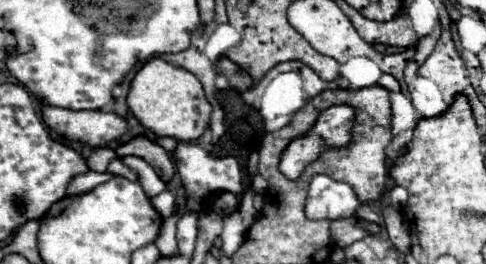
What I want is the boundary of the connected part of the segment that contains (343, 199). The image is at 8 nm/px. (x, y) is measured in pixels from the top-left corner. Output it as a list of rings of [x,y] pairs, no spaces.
[[[322,174],[312,178],[312,186],[306,198],[306,216],[310,220],[348,218],[356,212],[358,206],[360,200],[348,184],[336,182]]]

